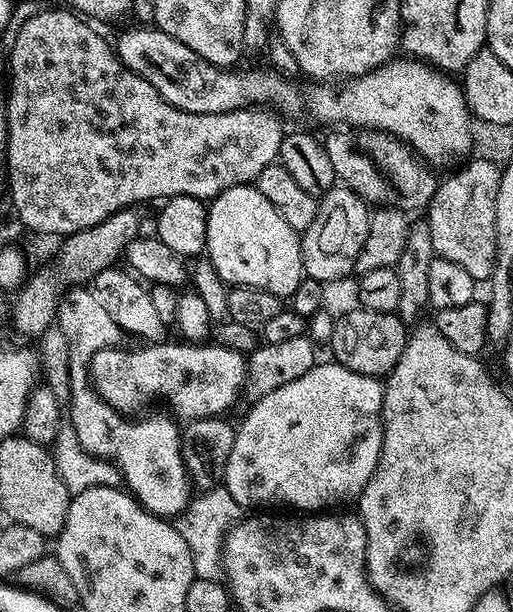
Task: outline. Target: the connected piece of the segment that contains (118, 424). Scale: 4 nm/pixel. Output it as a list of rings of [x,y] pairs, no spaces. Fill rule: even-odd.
[[[75,284],[64,289],[59,299],[57,325],[65,332],[65,340],[69,340],[69,424],[77,432],[77,440],[81,440],[81,448],[117,467],[126,489],[149,513],[168,520],[182,514],[192,502],[193,481],[183,459],[180,423],[163,414],[155,414],[144,422],[130,422],[127,419],[130,417],[115,410],[95,388],[91,361],[100,348],[120,345],[121,331],[117,322],[101,304],[94,289]]]

